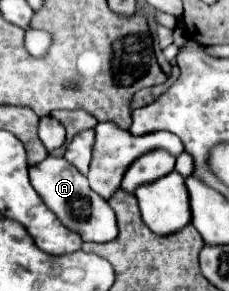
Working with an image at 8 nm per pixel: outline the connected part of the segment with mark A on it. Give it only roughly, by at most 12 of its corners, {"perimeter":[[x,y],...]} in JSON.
{"perimeter":[[48,154],[30,180],[82,240],[110,242],[114,210],[64,158]]}

